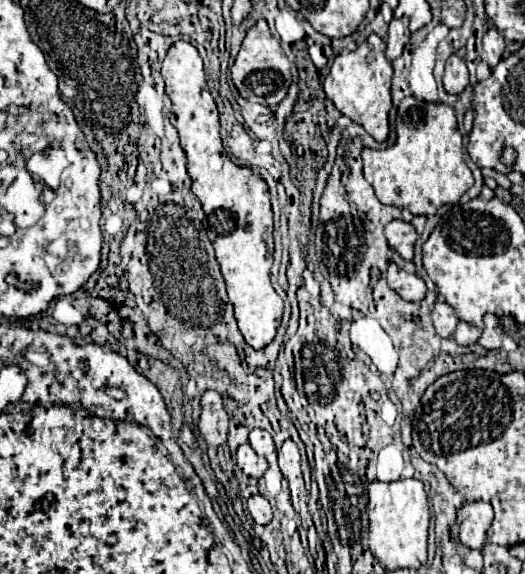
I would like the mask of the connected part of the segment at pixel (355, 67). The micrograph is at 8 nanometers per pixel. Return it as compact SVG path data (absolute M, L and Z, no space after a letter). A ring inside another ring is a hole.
M369 35L355 51L343 51L335 57L329 75L323 81L323 89L333 105L363 125L363 129L375 141L387 141L389 137L389 109L391 109L391 77L393 67L385 57L385 41L377 35Z

